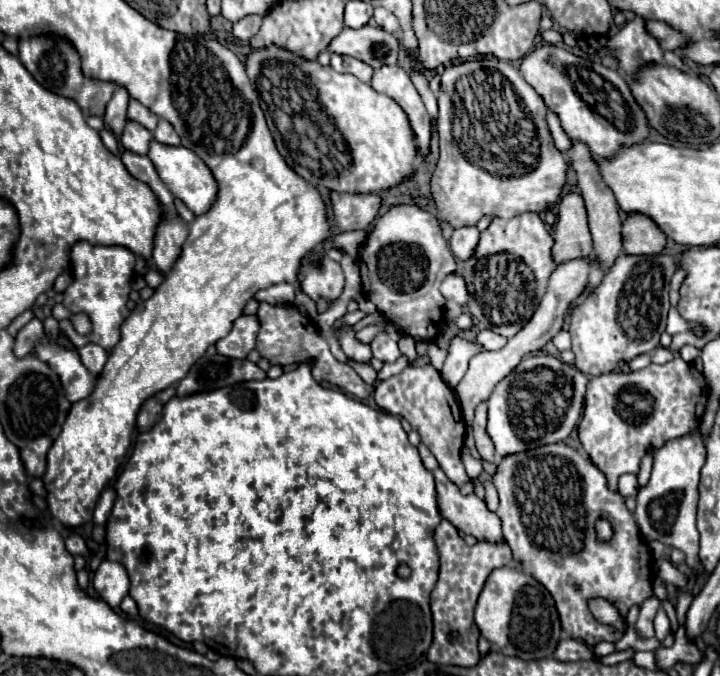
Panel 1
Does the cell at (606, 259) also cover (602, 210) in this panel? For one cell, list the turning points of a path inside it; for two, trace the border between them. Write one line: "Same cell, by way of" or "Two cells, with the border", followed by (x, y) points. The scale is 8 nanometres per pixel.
Same cell, by way of (608, 235)

